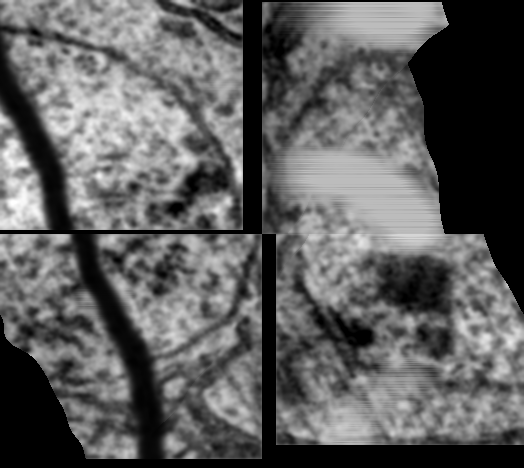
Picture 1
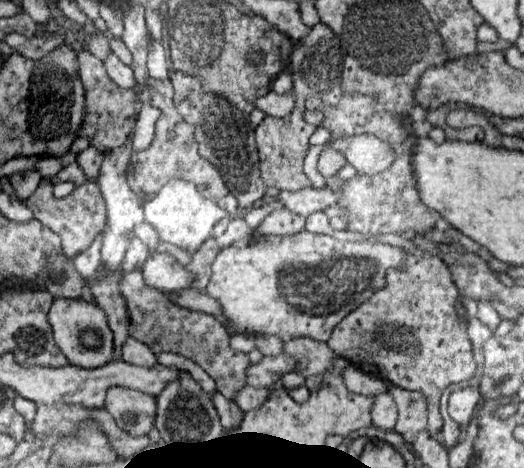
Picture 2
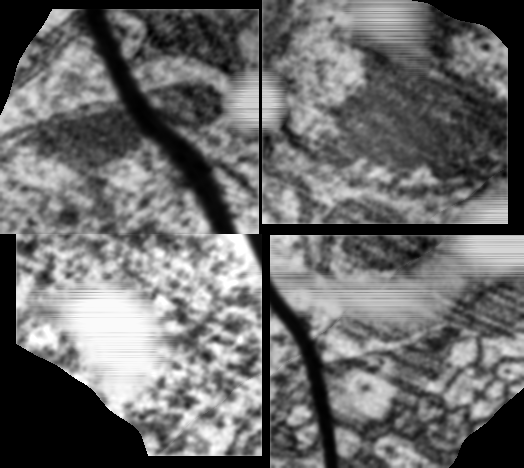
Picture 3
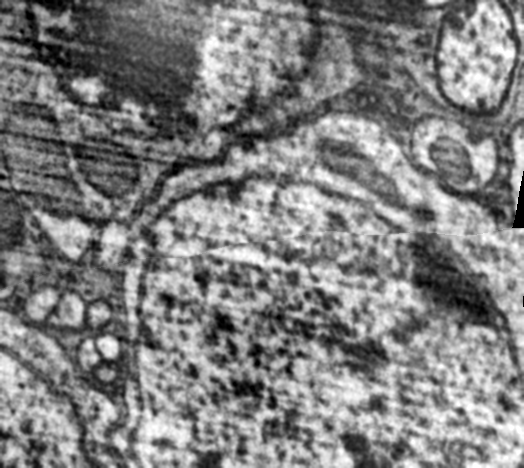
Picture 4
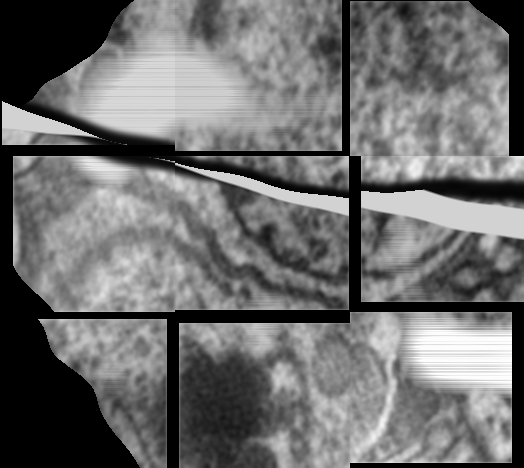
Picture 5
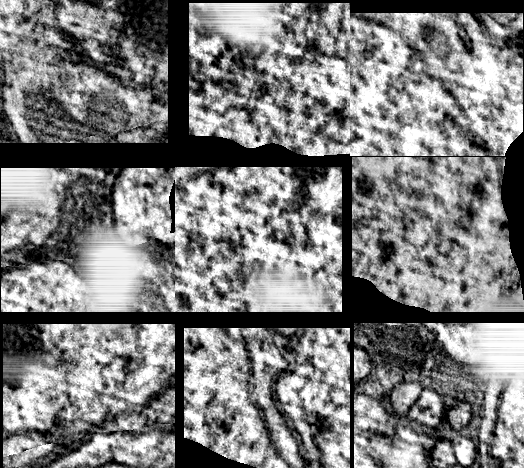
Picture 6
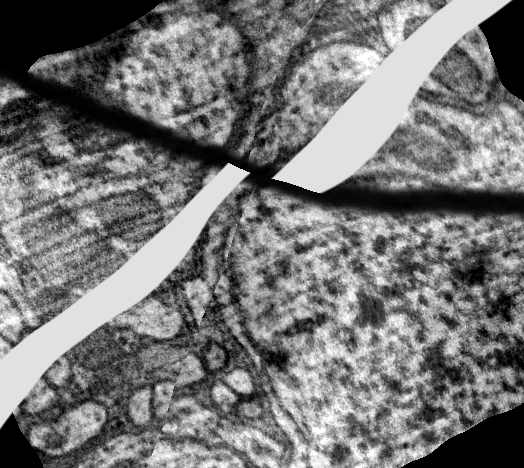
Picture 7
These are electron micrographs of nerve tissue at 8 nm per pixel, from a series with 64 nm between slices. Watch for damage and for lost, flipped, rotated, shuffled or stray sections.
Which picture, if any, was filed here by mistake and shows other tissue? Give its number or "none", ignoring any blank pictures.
2

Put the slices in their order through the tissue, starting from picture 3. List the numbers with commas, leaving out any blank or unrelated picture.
3, 4, 7, 5, 6, 1

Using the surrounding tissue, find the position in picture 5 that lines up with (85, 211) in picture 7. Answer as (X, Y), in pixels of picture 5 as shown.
(334, 412)

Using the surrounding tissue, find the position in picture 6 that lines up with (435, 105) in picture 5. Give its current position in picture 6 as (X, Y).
(254, 75)

